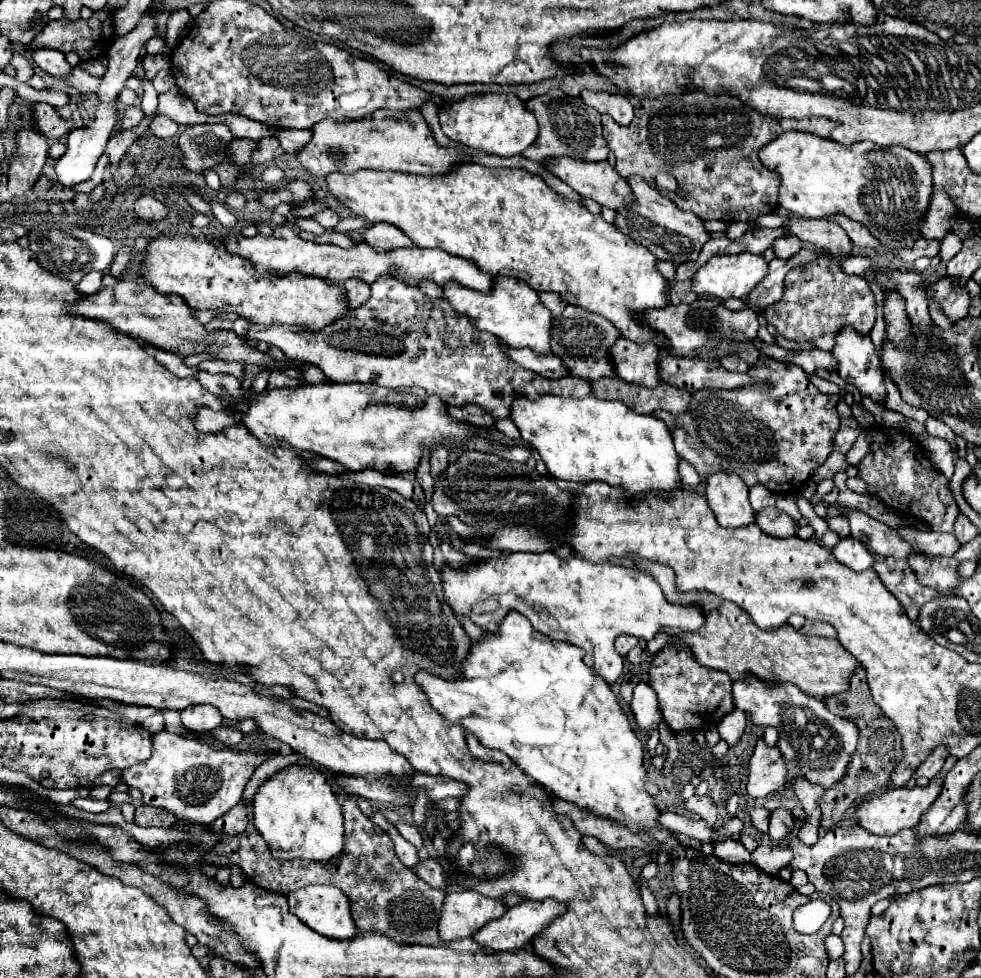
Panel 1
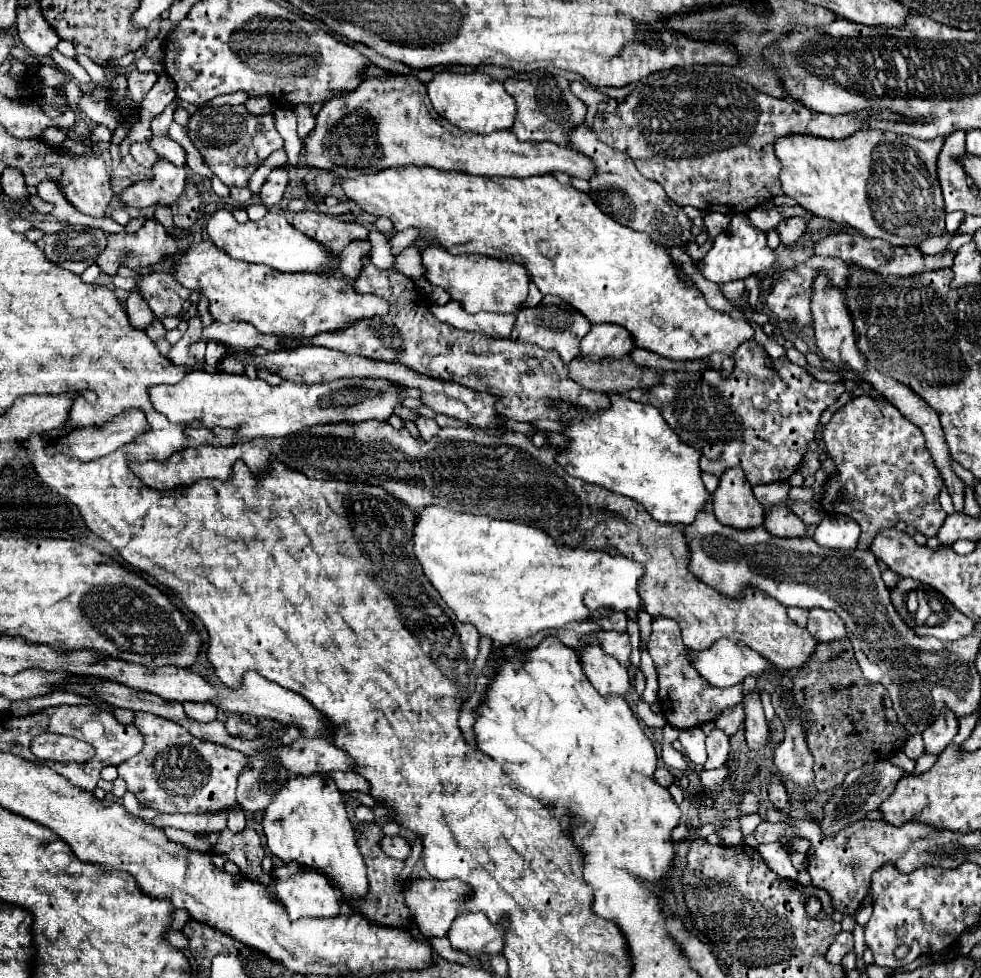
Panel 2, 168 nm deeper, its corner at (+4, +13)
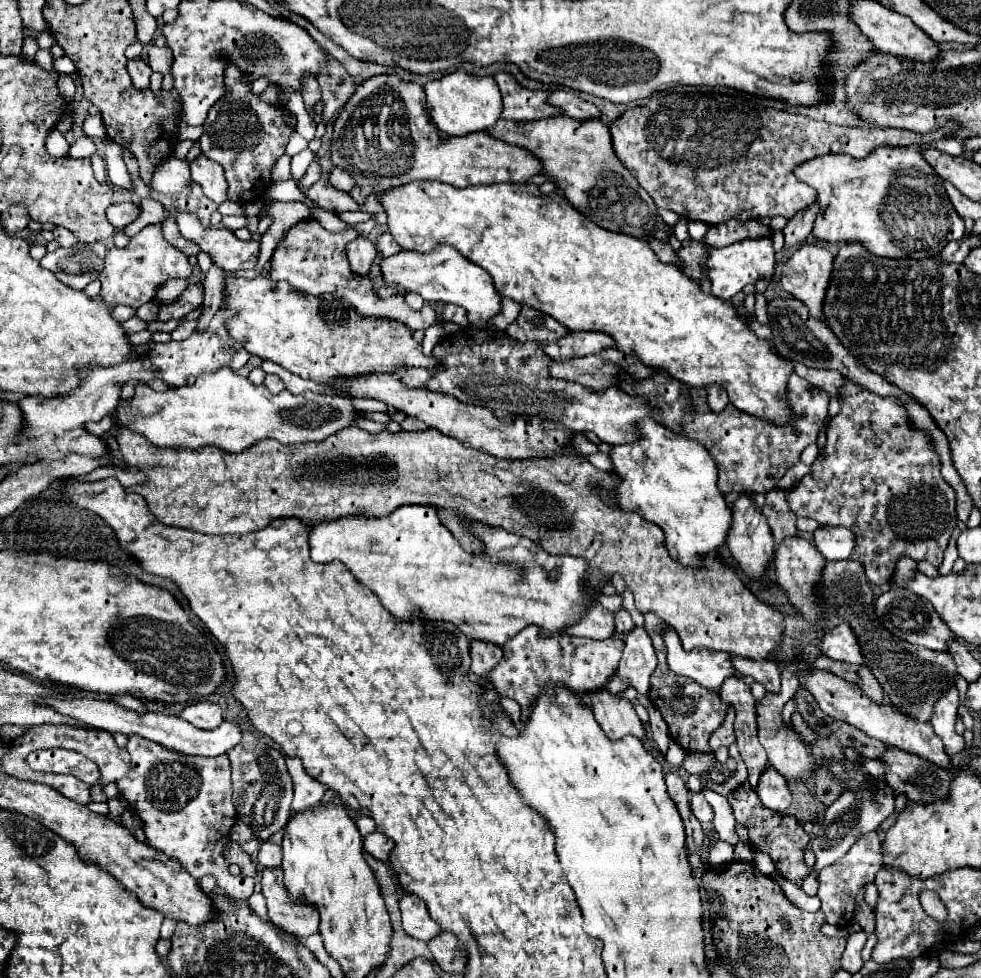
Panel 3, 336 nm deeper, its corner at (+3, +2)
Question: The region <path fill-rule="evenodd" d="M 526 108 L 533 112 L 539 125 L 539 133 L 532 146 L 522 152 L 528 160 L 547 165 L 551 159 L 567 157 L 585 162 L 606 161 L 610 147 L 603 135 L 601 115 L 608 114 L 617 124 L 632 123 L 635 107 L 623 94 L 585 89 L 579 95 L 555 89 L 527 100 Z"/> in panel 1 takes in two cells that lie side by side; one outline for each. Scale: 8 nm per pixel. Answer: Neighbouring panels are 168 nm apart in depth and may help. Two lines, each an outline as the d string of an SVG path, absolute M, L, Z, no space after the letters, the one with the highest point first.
M555 89L535 96L525 104L538 120L539 133L534 144L522 152L523 157L543 165L561 157L585 162L606 161L610 147L603 135L601 114L584 103L582 97Z
M585 89L579 96L582 97L584 103L597 110L601 115L611 116L617 124L631 124L634 119L635 107L623 94Z

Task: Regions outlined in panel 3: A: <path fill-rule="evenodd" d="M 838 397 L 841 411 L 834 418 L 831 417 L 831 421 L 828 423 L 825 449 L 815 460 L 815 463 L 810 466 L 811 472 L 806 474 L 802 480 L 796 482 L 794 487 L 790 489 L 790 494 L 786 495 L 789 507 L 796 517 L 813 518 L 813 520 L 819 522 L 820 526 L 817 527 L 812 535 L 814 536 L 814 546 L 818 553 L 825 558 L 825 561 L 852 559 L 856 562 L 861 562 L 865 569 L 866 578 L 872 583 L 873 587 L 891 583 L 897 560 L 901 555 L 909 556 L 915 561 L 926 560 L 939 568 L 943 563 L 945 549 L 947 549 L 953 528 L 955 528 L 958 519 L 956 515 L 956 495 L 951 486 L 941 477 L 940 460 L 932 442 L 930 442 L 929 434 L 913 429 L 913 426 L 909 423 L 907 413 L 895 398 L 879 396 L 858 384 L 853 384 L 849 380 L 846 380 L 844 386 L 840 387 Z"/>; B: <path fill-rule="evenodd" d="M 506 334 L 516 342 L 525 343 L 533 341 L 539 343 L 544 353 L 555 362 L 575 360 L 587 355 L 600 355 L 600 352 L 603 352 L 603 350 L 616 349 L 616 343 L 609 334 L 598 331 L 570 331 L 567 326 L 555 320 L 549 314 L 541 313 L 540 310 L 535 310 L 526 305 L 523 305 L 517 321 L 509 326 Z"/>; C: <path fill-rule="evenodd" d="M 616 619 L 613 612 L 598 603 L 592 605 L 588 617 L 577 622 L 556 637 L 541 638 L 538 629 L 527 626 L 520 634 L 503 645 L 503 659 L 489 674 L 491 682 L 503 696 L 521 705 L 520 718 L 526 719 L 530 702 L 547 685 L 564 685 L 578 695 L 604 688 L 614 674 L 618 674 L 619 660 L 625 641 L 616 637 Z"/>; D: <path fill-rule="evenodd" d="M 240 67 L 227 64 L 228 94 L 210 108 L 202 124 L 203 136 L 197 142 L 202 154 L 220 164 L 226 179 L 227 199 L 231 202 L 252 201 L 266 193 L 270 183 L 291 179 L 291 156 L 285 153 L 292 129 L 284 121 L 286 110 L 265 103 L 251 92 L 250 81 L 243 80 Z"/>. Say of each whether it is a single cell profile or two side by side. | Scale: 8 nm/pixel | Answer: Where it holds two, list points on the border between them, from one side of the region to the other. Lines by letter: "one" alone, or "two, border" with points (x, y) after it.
A: two, border (820, 525), (843, 525), (853, 534), (855, 547), (850, 553), (850, 558)
B: two, border (570, 331), (566, 336), (561, 337), (557, 341), (539, 343)
C: two, border (564, 633), (590, 637), (593, 640), (604, 639), (614, 635)
D: two, border (284, 153), (274, 162), (271, 168), (271, 182)

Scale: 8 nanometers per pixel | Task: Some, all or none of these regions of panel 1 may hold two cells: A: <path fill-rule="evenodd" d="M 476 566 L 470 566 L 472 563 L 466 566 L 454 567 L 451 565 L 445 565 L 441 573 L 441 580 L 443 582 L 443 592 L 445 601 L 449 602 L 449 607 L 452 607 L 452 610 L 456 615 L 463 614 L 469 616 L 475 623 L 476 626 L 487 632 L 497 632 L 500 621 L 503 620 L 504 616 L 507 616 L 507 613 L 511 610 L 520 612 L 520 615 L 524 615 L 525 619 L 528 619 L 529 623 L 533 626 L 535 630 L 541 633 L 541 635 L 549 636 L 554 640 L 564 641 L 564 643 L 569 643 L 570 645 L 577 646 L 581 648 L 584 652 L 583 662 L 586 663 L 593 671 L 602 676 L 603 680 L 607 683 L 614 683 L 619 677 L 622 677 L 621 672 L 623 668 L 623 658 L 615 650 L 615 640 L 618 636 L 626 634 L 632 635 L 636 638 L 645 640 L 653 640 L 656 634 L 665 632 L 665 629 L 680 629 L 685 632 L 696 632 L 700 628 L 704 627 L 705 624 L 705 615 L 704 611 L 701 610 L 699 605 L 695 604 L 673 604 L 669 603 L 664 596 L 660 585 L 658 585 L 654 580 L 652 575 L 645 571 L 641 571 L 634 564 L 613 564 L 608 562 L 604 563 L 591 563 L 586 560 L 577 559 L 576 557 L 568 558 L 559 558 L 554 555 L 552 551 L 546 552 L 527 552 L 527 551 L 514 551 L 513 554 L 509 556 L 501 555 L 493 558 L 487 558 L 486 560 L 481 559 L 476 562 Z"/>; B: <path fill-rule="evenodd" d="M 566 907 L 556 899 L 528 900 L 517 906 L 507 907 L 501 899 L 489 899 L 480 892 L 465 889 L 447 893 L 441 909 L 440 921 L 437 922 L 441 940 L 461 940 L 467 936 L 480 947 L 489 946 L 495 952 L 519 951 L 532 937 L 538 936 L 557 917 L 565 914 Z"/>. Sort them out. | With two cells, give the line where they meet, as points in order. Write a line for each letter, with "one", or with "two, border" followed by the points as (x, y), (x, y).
A: one
B: two, border (508, 907), (501, 916), (488, 921), (472, 936)

